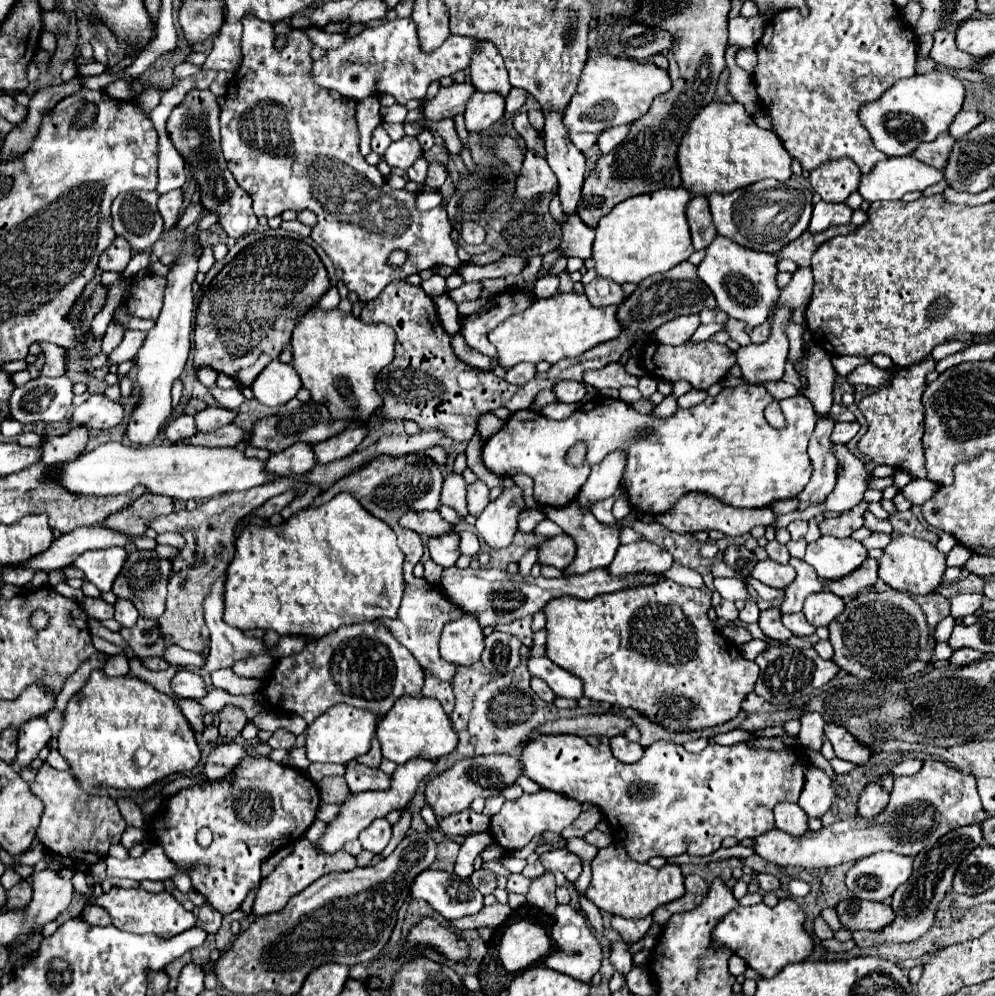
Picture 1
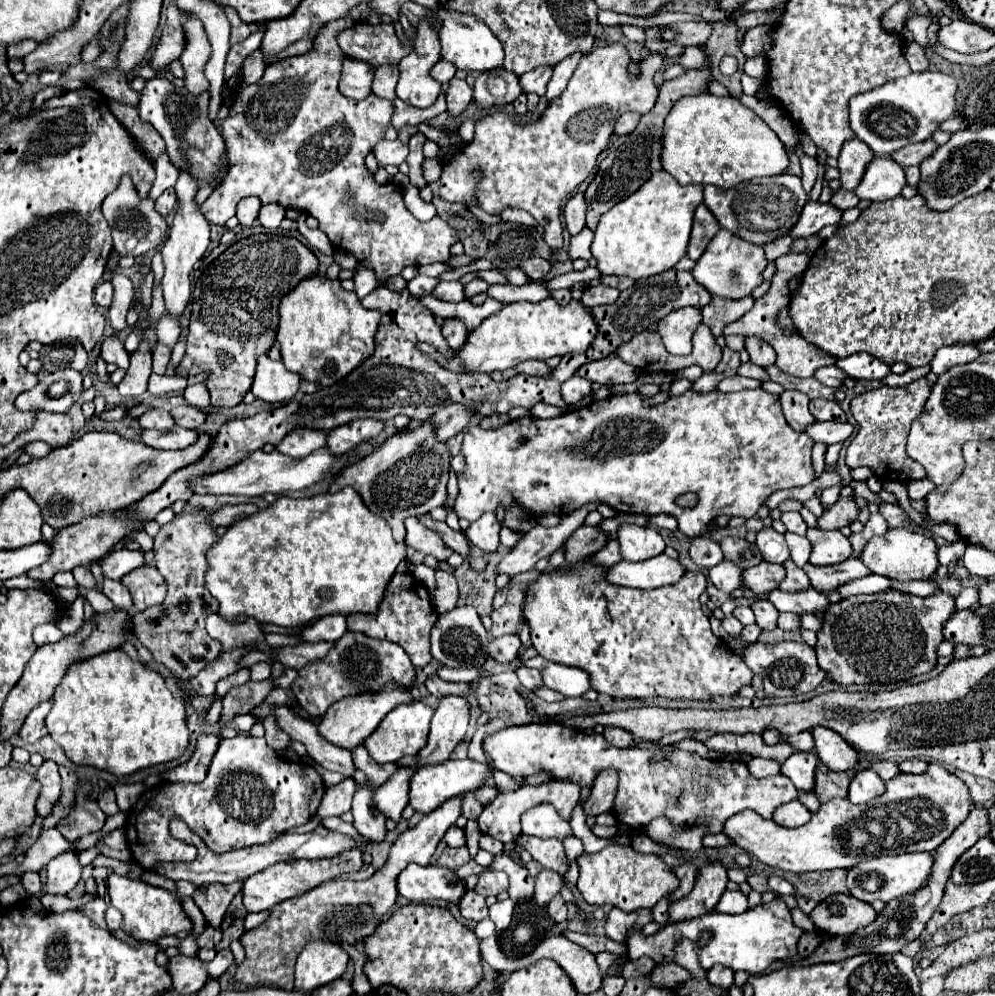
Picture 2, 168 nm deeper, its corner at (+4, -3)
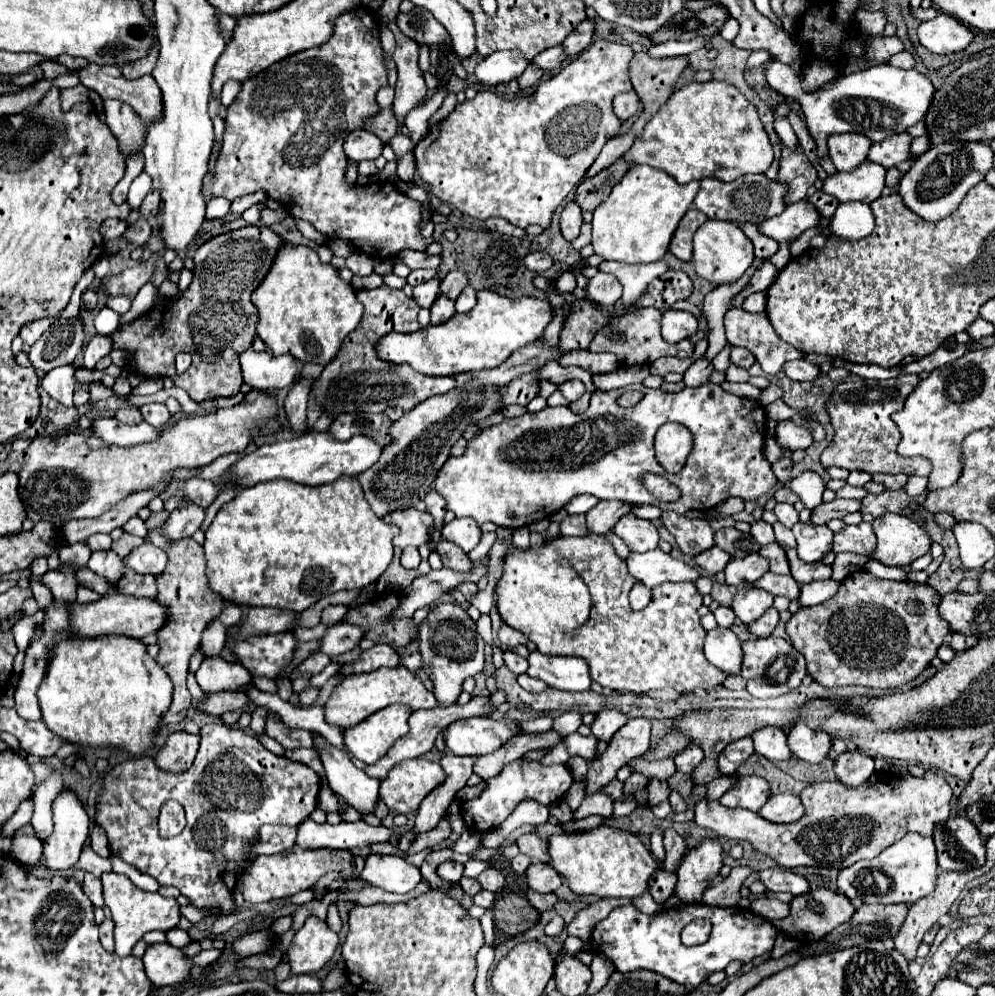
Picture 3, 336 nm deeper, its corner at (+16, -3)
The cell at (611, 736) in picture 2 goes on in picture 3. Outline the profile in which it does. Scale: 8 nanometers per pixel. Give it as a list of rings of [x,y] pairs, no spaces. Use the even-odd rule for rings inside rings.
[[[604,709],[596,715],[592,723],[592,733],[600,741],[610,741],[612,735],[628,723],[628,715],[618,709]]]

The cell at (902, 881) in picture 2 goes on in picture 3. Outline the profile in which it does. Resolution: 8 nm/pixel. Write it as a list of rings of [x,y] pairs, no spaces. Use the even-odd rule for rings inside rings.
[[[912,833],[912,835],[904,835],[900,841],[896,841],[888,849],[884,849],[872,861],[858,861],[858,863],[842,869],[840,875],[838,875],[838,891],[842,895],[846,895],[848,899],[858,897],[858,891],[854,887],[854,879],[858,877],[860,869],[878,869],[886,877],[890,877],[890,889],[888,889],[888,893],[884,893],[884,895],[862,895],[864,903],[882,903],[882,905],[910,903],[912,905],[918,899],[922,899],[924,895],[928,895],[934,889],[934,885],[936,885],[936,875],[938,875],[936,847],[934,847],[934,841],[930,837],[922,837],[922,835]]]

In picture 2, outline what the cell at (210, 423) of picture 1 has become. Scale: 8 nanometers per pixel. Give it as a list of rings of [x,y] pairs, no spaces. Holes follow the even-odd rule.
[[[188,405],[174,407],[170,411],[170,415],[172,415],[172,419],[174,419],[174,423],[178,427],[186,427],[186,429],[196,429],[196,427],[200,427],[206,421],[206,415],[204,413],[200,413],[194,407],[188,407]]]

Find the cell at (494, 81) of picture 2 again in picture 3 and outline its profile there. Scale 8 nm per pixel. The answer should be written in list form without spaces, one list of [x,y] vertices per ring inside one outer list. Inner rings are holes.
[[[496,51],[478,63],[474,73],[478,83],[486,87],[496,87],[498,83],[518,79],[526,67],[528,61],[520,51]]]

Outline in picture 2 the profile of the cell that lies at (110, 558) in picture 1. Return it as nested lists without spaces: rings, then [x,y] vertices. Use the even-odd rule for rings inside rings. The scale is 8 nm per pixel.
[[[120,549],[112,555],[108,555],[108,559],[102,561],[102,573],[104,577],[110,577],[110,579],[122,579],[126,573],[138,569],[138,567],[144,567],[146,561],[142,557],[142,551],[136,551],[136,549]]]

